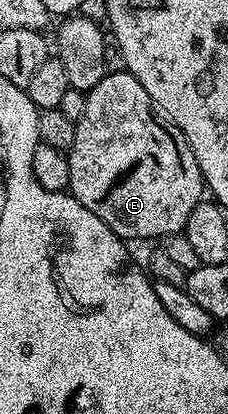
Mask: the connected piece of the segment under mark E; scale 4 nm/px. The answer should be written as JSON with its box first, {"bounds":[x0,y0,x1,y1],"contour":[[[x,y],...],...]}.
{"bounds":[67,71,207,239],"contour":[[[128,71],[106,72],[105,77],[95,83],[95,87],[87,90],[85,98],[87,111],[83,111],[83,119],[75,122],[75,143],[67,151],[71,171],[68,192],[79,203],[83,203],[91,215],[99,215],[99,219],[103,219],[103,223],[107,223],[107,227],[111,227],[111,231],[122,239],[160,239],[168,233],[182,232],[187,215],[191,215],[194,207],[202,201],[207,189],[187,139],[177,132],[174,125],[162,120],[151,95],[143,91],[143,83],[139,83],[139,79]]]}

